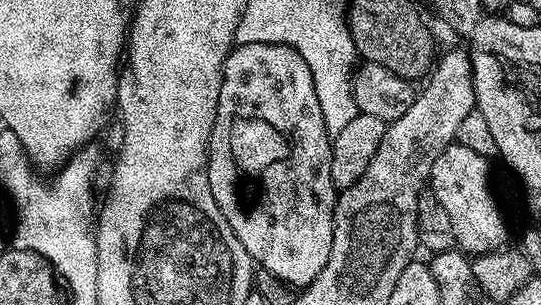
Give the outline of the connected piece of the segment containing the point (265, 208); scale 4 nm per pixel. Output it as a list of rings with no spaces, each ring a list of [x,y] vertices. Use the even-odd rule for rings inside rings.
[[[247,43],[237,45],[229,50],[229,57],[221,67],[221,90],[213,130],[209,136],[209,186],[211,195],[223,211],[223,219],[235,231],[239,243],[253,258],[260,268],[266,269],[290,287],[304,287],[310,285],[317,278],[319,271],[327,263],[327,255],[331,255],[333,242],[333,212],[337,206],[338,188],[333,185],[331,177],[332,161],[331,134],[323,123],[323,113],[319,111],[319,97],[315,95],[315,79],[311,79],[311,69],[303,63],[303,55],[299,55],[291,47],[276,45],[275,43]]]

